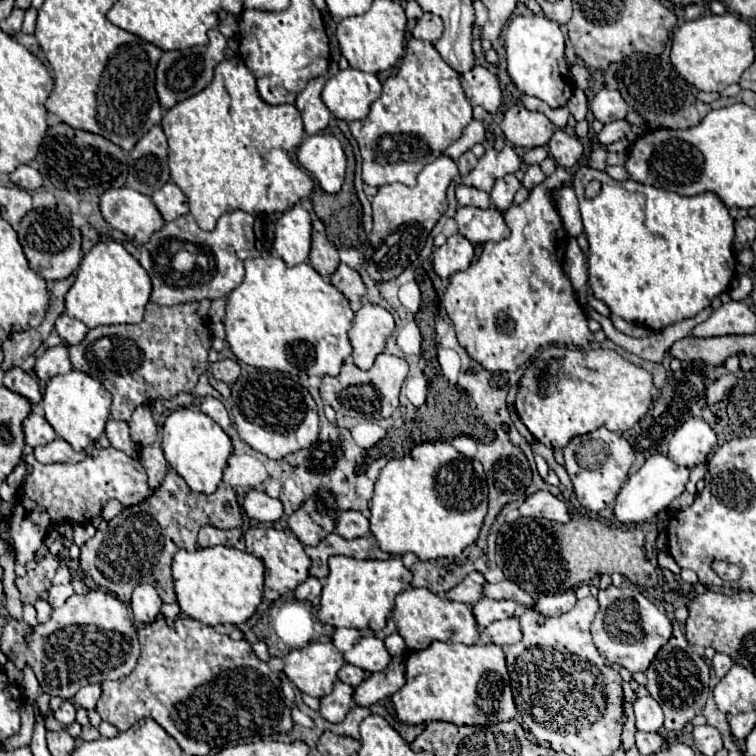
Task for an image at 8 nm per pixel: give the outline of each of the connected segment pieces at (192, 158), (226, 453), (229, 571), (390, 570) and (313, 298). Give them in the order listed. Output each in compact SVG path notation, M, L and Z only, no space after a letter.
M224 59L224 61L220 61L216 65L216 69L214 69L214 79L212 79L212 83L206 89L202 89L194 97L188 97L186 101L180 101L172 109L168 109L164 113L164 119L162 119L162 131L166 133L166 139L168 139L168 167L170 167L170 177L182 189L182 193L186 195L188 205L190 205L190 215L196 219L196 223L204 231L212 231L216 227L218 217L224 215L224 213L230 213L230 211L236 211L236 209L242 209L246 213L276 213L276 211L286 211L286 209L294 207L300 199L304 199L304 197L308 197L312 193L312 187L314 187L312 177L304 169L296 167L290 161L290 157L288 157L288 151L290 149L296 149L302 143L302 139L304 139L304 125L302 125L302 117L300 117L298 109L294 105L268 105L268 103L264 103L260 99L258 91L256 91L256 79L254 79L254 75L238 59L232 59L232 61Z
M180 407L168 415L162 427L162 451L170 467L186 481L186 485L196 493L214 493L222 481L222 471L232 453L230 437L222 427L212 421L206 413L198 409Z
M200 547L196 551L180 549L172 561L172 577L176 585L178 605L182 613L204 623L234 623L240 625L262 601L264 591L264 565L252 553L234 549L234 547Z
M330 557L330 575L322 587L318 619L332 627L354 627L380 631L386 627L386 617L394 607L394 597L410 587L412 573L402 565L400 557L386 561L358 561L352 557Z
M260 255L254 259L244 261L246 275L242 283L230 291L226 299L226 315L224 315L224 329L226 341L230 343L230 351L238 357L238 361L248 363L252 367L262 367L270 371L282 373L306 373L306 375L338 375L340 365L352 353L348 341L348 329L354 317L350 303L342 293L320 277L320 273L310 267L308 263L300 263L288 267L280 257L274 255Z

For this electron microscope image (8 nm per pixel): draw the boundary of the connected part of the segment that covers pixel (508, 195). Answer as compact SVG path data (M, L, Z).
M516 175L500 177L500 179L494 183L492 191L490 191L490 199L492 199L494 207L496 207L496 209L502 209L502 211L508 209L508 207L512 205L512 199L514 199L516 191L518 191L520 187L522 187L522 185L520 185L520 181L516 179Z

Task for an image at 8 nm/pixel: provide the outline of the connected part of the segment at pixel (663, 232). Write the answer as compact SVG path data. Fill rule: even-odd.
M582 165L574 173L572 187L580 201L580 215L590 243L588 249L588 285L592 295L608 305L608 309L626 321L646 325L648 329L662 329L682 319L694 317L712 303L714 297L724 293L734 277L734 221L728 209L714 193L700 193L682 197L632 179L614 181L604 171ZM590 181L600 181L602 189L596 197L586 199L584 189Z

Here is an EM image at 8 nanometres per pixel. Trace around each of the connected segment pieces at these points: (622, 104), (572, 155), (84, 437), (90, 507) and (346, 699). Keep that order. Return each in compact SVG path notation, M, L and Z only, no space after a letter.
M600 89L590 105L594 117L602 123L610 123L616 119L624 119L628 113L628 103L622 99L622 95L618 91L612 89Z
M558 129L552 139L548 141L548 147L550 147L550 155L554 157L554 161L564 167L564 169L570 169L576 165L576 161L580 159L582 155L582 143L578 137L574 135L568 135L566 131Z
M76 369L66 375L52 377L44 391L44 411L48 423L56 435L72 445L74 451L86 451L104 433L104 425L110 419L110 403L112 395L104 389L104 385L88 373Z
M94 447L92 455L74 465L42 465L32 455L26 457L26 463L30 465L30 473L24 481L24 497L18 503L18 509L14 509L10 521L14 559L20 565L34 559L36 551L40 549L46 533L54 523L90 523L100 517L102 507L110 499L118 499L122 505L130 507L142 503L150 495L148 475L142 463L114 447Z
M336 681L332 693L320 699L320 715L330 723L340 723L352 707L352 695L354 687Z

